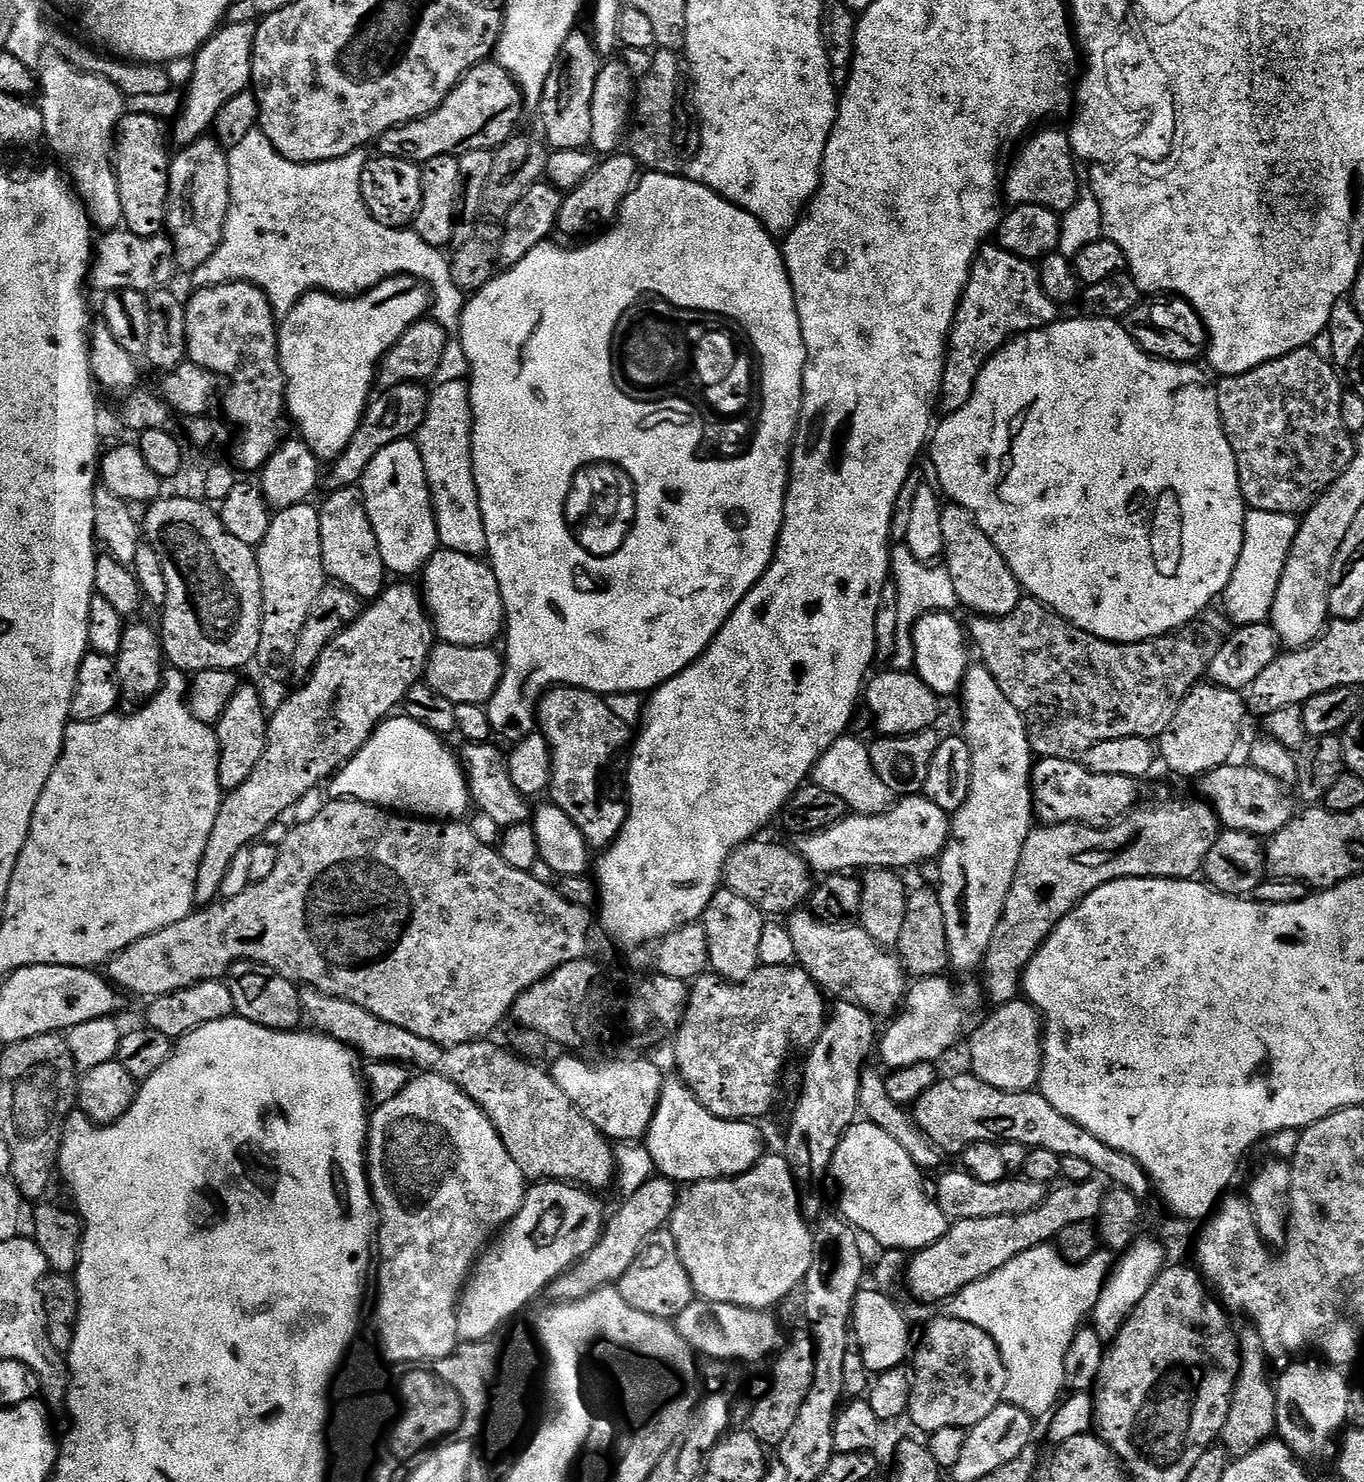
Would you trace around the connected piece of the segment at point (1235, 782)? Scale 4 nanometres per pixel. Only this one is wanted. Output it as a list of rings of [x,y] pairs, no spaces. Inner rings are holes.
[[[1226,763],[1199,777],[1199,795],[1211,804],[1216,817],[1227,831],[1245,832],[1261,838],[1276,836],[1278,830],[1286,827],[1294,815],[1293,793],[1282,782],[1278,782],[1278,778],[1270,778],[1270,774],[1262,774],[1262,770],[1247,763],[1236,763]]]

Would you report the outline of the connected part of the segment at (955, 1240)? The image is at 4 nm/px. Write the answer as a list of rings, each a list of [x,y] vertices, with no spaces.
[[[1096,1178],[1081,1184],[1064,1182],[1053,1187],[1045,1195],[1044,1201],[1026,1214],[955,1221],[938,1242],[917,1251],[911,1257],[913,1260],[907,1261],[906,1280],[908,1276],[908,1288],[913,1298],[924,1304],[951,1301],[963,1288],[970,1286],[970,1282],[978,1282],[994,1274],[994,1270],[1002,1270],[1002,1266],[1018,1258],[1018,1254],[1055,1241],[1066,1226],[1092,1224],[1104,1205],[1106,1188],[1103,1186]]]

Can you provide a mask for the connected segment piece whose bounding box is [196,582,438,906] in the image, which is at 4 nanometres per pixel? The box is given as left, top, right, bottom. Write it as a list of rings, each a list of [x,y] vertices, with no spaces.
[[[392,582],[385,587],[375,602],[369,603],[367,607],[361,611],[359,618],[355,624],[349,624],[347,630],[342,634],[338,634],[338,638],[334,638],[334,642],[330,642],[330,646],[326,646],[326,650],[322,650],[322,658],[318,660],[311,675],[309,675],[301,684],[297,692],[292,692],[280,705],[276,708],[276,713],[271,713],[268,721],[268,745],[262,754],[262,758],[258,762],[258,766],[254,766],[254,774],[250,774],[250,778],[246,778],[246,782],[242,782],[242,786],[238,786],[232,792],[227,793],[220,801],[220,809],[218,810],[218,818],[214,818],[214,830],[210,830],[210,842],[206,842],[206,854],[202,854],[202,862],[198,866],[198,882],[196,883],[196,904],[207,906],[217,903],[220,891],[222,890],[222,882],[225,881],[226,872],[230,869],[231,862],[234,861],[235,855],[239,851],[247,849],[249,846],[257,843],[263,837],[264,831],[269,826],[277,823],[281,819],[283,812],[288,812],[307,792],[312,792],[320,783],[327,781],[336,775],[349,760],[355,756],[359,748],[367,742],[372,733],[389,719],[403,705],[406,694],[416,684],[421,683],[422,677],[425,675],[428,667],[428,656],[431,654],[434,645],[437,643],[438,637],[435,627],[432,623],[431,615],[426,607],[425,597],[422,595],[421,589],[412,585],[412,582]]]

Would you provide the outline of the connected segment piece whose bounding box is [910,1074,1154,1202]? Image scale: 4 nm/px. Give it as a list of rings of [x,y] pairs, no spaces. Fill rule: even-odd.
[[[971,1074],[956,1076],[953,1080],[940,1078],[934,1086],[930,1086],[930,1090],[926,1090],[926,1094],[922,1094],[922,1098],[916,1100],[910,1115],[931,1144],[944,1154],[963,1154],[971,1144],[978,1142],[1024,1144],[1025,1149],[1054,1150],[1054,1154],[1059,1156],[1083,1158],[1085,1162],[1090,1162],[1093,1173],[1099,1174],[1105,1181],[1113,1180],[1113,1185],[1124,1188],[1142,1202],[1154,1192],[1154,1185],[1140,1163],[1106,1146],[1106,1142],[1094,1138],[1090,1130],[1058,1114],[1058,1110],[1054,1110],[1054,1106],[1050,1106],[1038,1090],[1003,1092],[994,1086],[986,1086],[986,1082]]]

